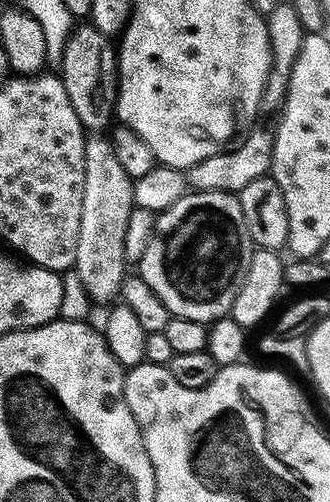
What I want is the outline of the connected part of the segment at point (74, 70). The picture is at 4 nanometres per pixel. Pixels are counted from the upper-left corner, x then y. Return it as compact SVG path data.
M76 25L67 37L63 58L57 64L57 70L65 84L65 92L69 92L73 112L77 112L77 120L81 120L84 131L106 131L116 117L115 102L119 99L119 60L116 43L97 32L95 26Z

